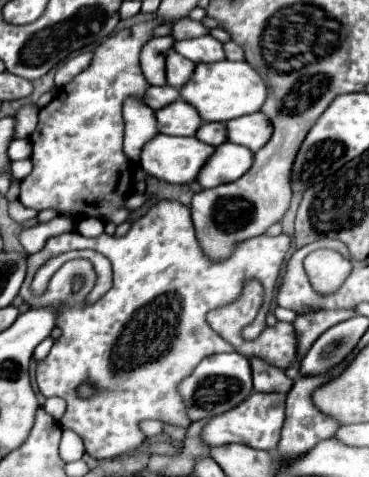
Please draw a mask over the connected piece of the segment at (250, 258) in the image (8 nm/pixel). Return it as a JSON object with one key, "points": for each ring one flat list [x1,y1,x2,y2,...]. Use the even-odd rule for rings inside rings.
{"points":[[158,201,142,219,132,223,132,229,124,237,110,237,102,233,96,239,84,239,76,231,52,237,42,251,28,257,28,273,22,283,20,297,26,303,30,303,32,308,48,305,61,307,58,311,58,327,62,329,62,337,56,341,56,345,52,345,48,357,38,361,36,365,36,383,38,383,40,393,44,397,62,397,68,405,64,417,60,419,60,429,70,429,78,433,84,441,86,453,94,459,112,459,112,457,118,457,118,455,124,455,142,447,148,441,146,435,138,427,140,421,144,419,160,419,168,425,186,429,190,425,190,419,186,415,186,403,182,395,178,393,180,381,186,379,204,357,214,355,214,353,234,351,230,343,226,343,220,335,214,335,214,331,210,331,208,323,204,321,208,311,231,303,239,296,236,293,237,296,228,295,226,298,226,291,242,291,248,279,252,279,254,275,264,275,264,305,258,313,261,319,255,319,242,331,242,336,247,340,258,337,266,327,266,316,270,311,272,297,274,297,274,285,280,275,288,249,290,249,290,237,286,233,280,233,276,237,260,235,238,245,230,259,222,263,208,261,206,255,202,255,202,249,198,247,194,225,190,219,190,209,178,201],[72,249,94,249,110,259,112,271,114,271,114,285,110,287,110,291,96,303,86,303,86,297,94,287,96,275,94,275,90,261,76,259,76,261,64,263,52,275,44,294,34,295,30,289,30,283,38,267,44,263,44,259,50,259,54,255,60,255],[76,277,80,277,84,285,78,293,72,293,72,283],[82,383,88,383,96,389,92,397,84,399,78,395,78,387]]}

